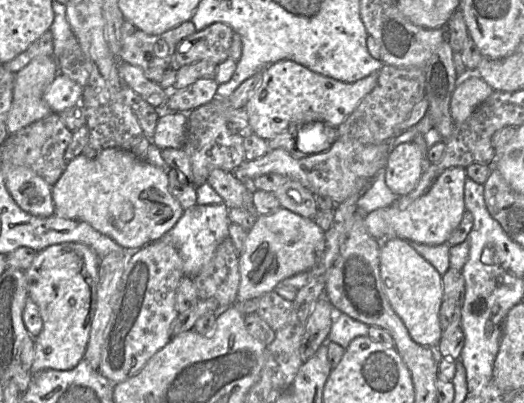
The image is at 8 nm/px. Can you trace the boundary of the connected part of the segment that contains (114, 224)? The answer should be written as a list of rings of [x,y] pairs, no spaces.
[[[120,148],[104,149],[94,158],[80,154],[72,159],[52,186],[52,199],[54,214],[87,222],[123,249],[162,239],[184,213],[169,191],[167,173]]]

